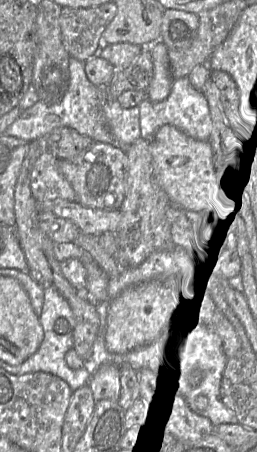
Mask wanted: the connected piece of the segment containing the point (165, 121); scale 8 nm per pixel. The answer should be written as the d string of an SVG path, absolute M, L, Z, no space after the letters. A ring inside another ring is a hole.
M187 77L173 80L171 92L165 100L152 103L146 99L138 108L140 111L140 137L143 139L151 139L155 132L164 125L172 125L200 141L208 141L211 134L212 121L207 99L202 91L196 90L190 84Z

